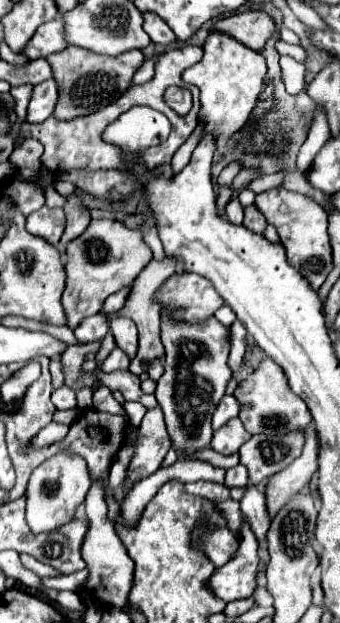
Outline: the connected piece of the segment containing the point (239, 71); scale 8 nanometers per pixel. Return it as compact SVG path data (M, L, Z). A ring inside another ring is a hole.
M209 33L205 45L203 45L203 59L189 69L183 71L181 79L185 83L191 83L199 89L199 117L197 121L203 123L203 135L217 133L217 137L231 139L249 119L259 93L263 91L263 77L265 77L267 65L265 59L241 45L239 41L221 35L221 33Z

